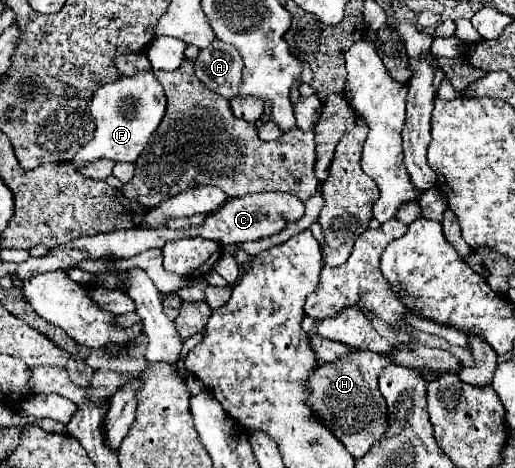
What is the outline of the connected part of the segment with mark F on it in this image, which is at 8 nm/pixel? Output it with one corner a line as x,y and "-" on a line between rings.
137,71
133,77
117,77
107,85
101,85
93,91
91,97
91,115
95,119
95,137
89,141
75,157
73,163
91,163
99,157
107,157
113,161
137,161
147,141
159,127
165,115
165,93
161,83
155,79
153,71

